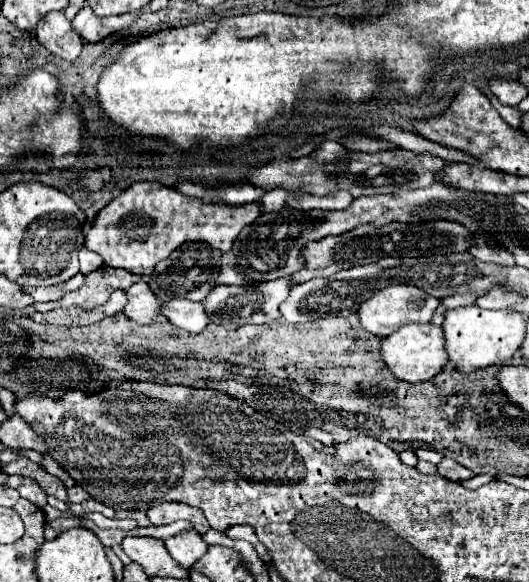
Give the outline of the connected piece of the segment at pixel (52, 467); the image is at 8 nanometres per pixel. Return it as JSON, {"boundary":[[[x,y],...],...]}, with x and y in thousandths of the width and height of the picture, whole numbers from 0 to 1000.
{"boundary":[[[83,784],[83,790],[79,790],[79,797],[76,797],[91,814],[98,814],[98,818],[106,818],[106,821],[113,821],[117,828],[121,828],[121,835],[125,838],[132,838],[132,835],[140,835],[144,828],[110,801],[110,794],[102,794],[95,784]]]}

